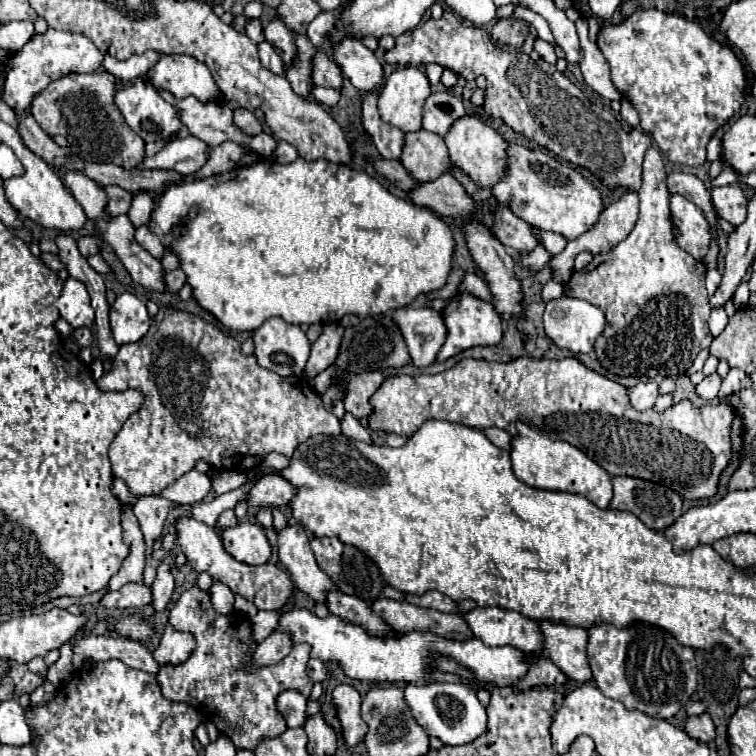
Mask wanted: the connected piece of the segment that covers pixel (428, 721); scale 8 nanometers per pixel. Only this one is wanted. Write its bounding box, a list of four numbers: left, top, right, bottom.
[404,682,486,746]

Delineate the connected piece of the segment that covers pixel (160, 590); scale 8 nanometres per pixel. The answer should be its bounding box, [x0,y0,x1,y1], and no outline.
[152,562,174,612]

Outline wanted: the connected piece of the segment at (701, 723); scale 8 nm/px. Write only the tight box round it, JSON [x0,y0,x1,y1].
[684,712,716,742]

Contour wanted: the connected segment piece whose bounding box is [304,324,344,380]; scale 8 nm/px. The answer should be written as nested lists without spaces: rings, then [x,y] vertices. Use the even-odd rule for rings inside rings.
[[[326,324],[324,334],[312,344],[312,352],[308,358],[308,364],[304,368],[304,376],[312,380],[318,372],[324,372],[328,366],[334,364],[340,340],[342,340],[344,328],[340,324]]]

